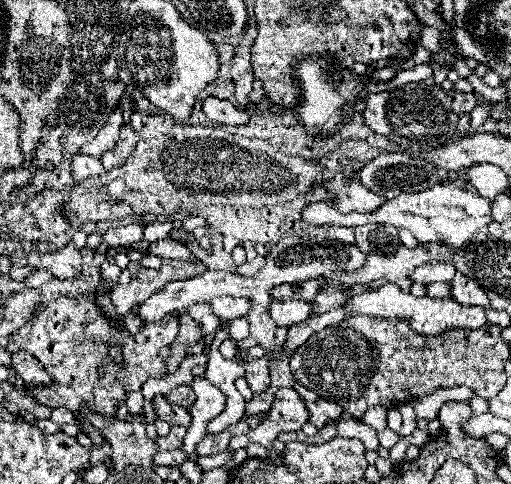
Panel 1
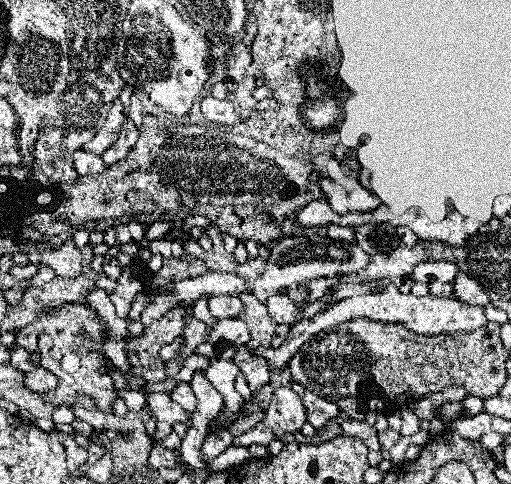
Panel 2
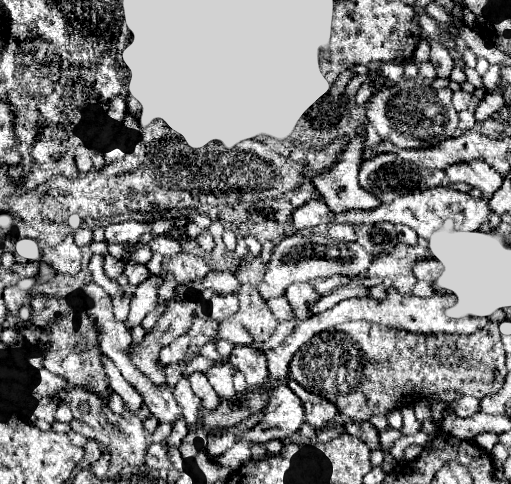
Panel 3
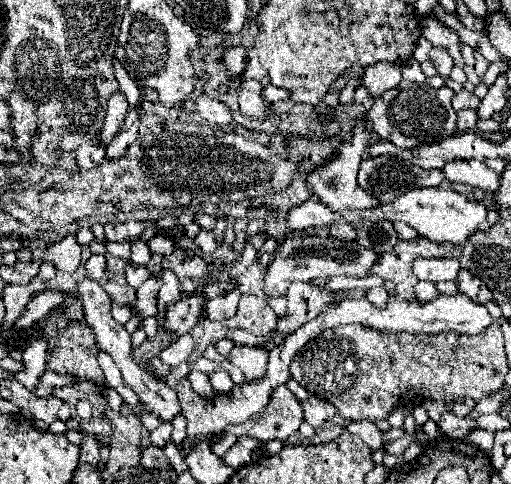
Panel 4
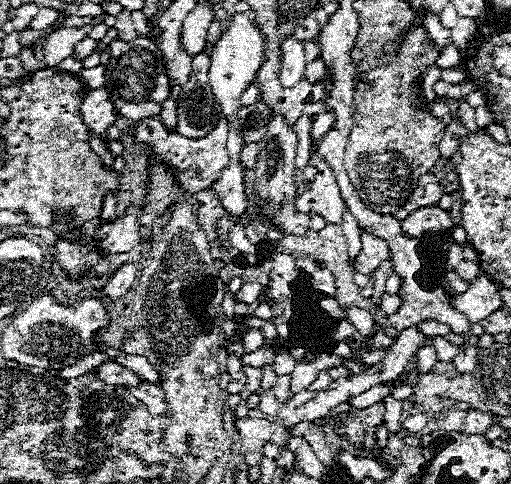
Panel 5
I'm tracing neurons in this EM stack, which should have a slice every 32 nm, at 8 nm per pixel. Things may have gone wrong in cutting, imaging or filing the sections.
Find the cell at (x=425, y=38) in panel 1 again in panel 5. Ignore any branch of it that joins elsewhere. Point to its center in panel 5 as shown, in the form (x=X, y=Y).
(x=85, y=47)

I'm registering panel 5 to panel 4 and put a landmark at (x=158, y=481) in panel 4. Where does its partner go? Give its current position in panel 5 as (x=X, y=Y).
(x=489, y=352)

